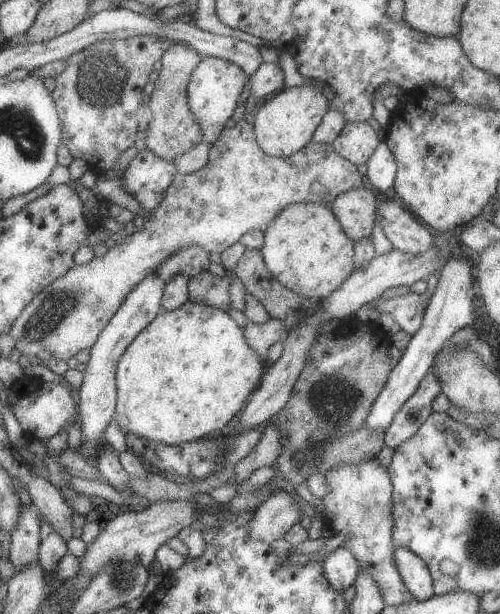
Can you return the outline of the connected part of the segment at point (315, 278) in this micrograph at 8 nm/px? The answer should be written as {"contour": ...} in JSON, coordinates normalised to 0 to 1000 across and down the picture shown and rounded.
{"contour":[[[586,331],[572,336],[534,366],[528,399],[520,406],[538,443],[580,474],[638,490],[656,482],[708,441],[708,391],[686,375],[658,332]]]}

